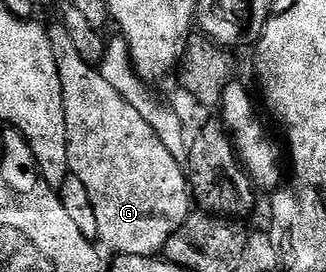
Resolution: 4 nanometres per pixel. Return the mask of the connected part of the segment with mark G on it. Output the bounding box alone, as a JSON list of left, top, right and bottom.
[48,24,192,256]

